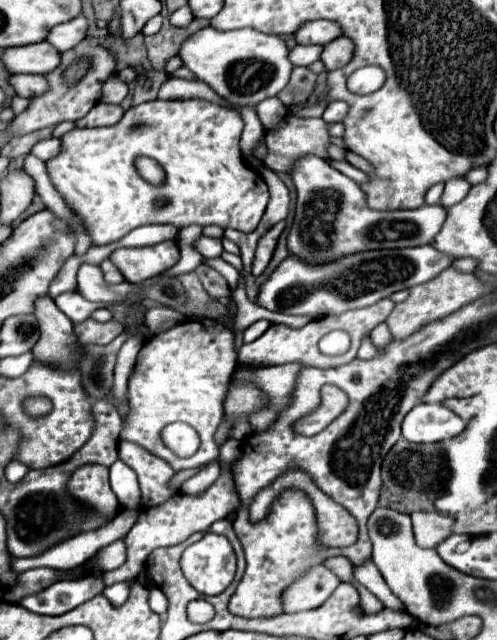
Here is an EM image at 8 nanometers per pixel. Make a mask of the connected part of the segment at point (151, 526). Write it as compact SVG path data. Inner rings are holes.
M222 470L220 478L214 482L214 486L210 486L210 490L206 490L204 494L198 496L186 496L186 494L176 494L174 498L170 498L168 502L164 502L162 506L150 508L150 510L142 510L138 516L138 522L132 526L132 530L126 534L124 542L128 548L128 560L124 566L110 570L110 572L102 572L102 580L106 586L112 586L116 582L124 582L130 578L136 578L140 574L140 570L146 564L146 558L150 556L152 550L162 548L162 546L174 546L184 542L190 534L194 532L204 532L212 522L226 518L226 514L230 510L236 510L240 504L234 480L230 478L228 470Z

